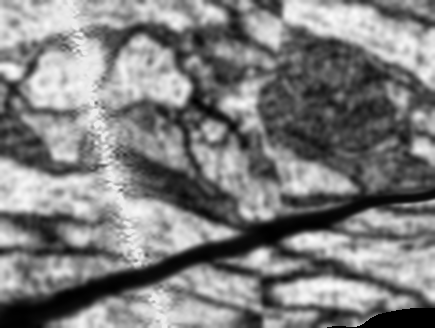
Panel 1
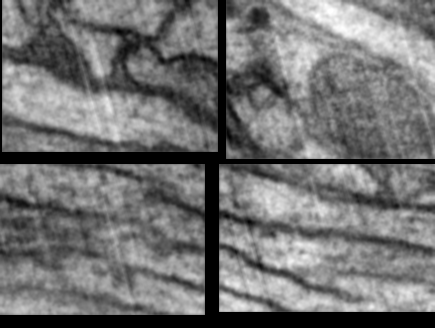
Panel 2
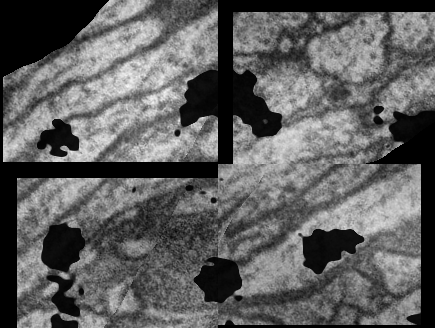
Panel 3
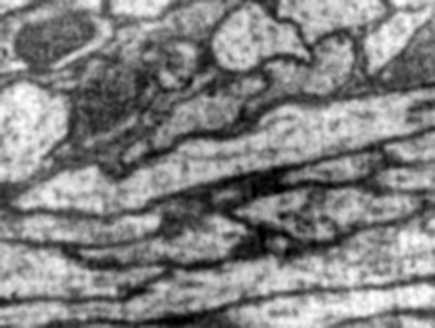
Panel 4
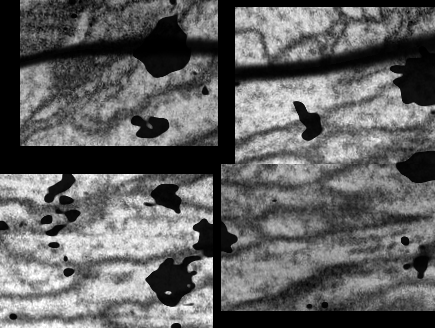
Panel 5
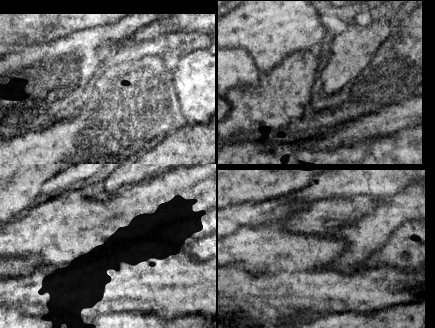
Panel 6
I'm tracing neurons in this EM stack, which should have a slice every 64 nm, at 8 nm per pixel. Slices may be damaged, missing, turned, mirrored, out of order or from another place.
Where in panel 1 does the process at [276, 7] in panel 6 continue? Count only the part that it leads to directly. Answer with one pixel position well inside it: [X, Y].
[59, 83]

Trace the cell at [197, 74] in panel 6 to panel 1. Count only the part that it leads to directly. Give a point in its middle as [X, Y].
[144, 67]

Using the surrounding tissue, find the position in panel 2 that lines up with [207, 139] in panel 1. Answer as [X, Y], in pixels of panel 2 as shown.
[253, 104]

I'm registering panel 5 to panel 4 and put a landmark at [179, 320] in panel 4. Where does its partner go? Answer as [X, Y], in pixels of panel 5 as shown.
[140, 309]

